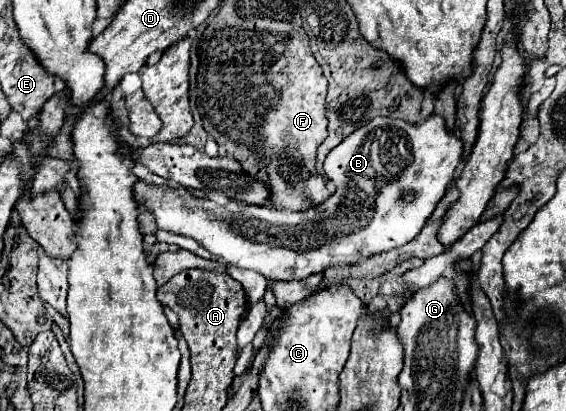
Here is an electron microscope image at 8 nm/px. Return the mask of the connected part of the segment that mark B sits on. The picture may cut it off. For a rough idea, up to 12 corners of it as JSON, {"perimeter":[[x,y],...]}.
{"perimeter":[[441,115],[375,117],[319,207],[135,185],[159,229],[273,281],[415,239],[463,159]]}

